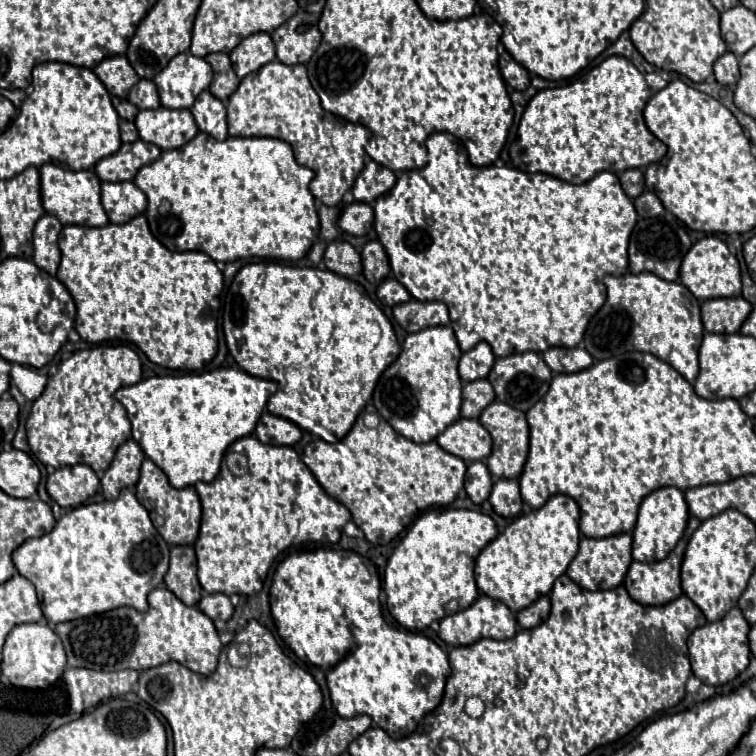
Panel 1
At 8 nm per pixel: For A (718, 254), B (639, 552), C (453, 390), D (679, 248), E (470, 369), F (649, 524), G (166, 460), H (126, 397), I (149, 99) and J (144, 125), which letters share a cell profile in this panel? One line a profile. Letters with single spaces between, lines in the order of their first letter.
A
B F
C
D
E
G H
I
J

